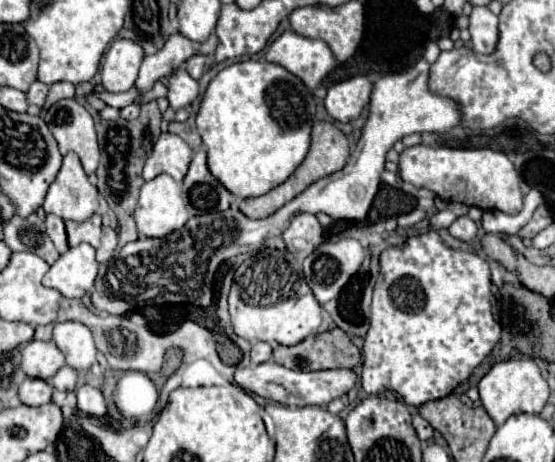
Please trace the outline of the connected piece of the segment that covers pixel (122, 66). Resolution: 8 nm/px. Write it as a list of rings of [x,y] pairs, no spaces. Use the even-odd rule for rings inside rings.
[[[115,40],[105,52],[105,60],[101,66],[101,84],[107,92],[127,92],[133,88],[137,78],[143,50],[135,46],[135,42]]]

